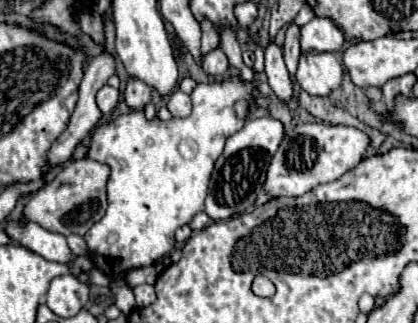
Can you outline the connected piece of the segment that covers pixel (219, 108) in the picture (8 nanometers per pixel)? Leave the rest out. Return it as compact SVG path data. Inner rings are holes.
M231 76L221 82L199 82L193 90L193 112L189 118L171 118L167 122L155 118L149 122L143 112L129 112L121 114L111 124L95 128L87 156L111 166L107 182L109 208L105 216L85 234L85 242L93 262L103 272L105 264L109 272L113 270L113 274L139 266L151 266L173 250L175 230L189 224L191 218L203 210L213 164L223 154L227 138L245 126L249 112L255 108L253 92L255 82L245 82L241 76Z

